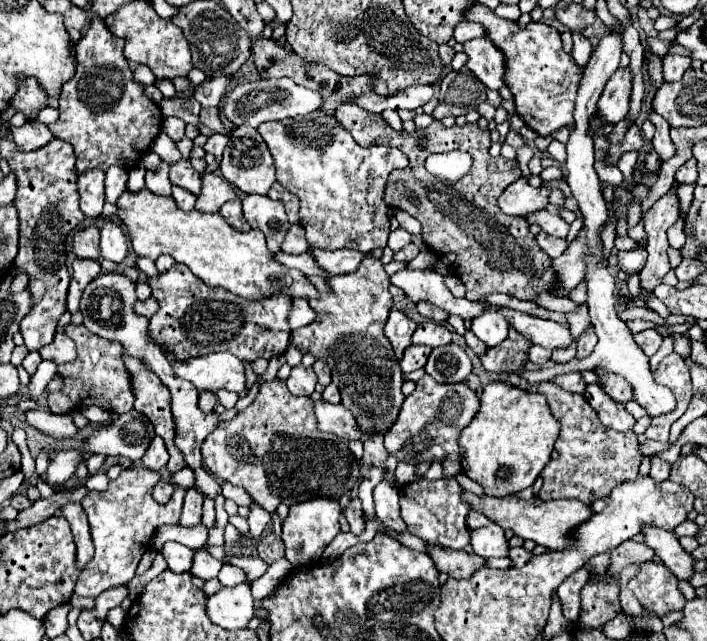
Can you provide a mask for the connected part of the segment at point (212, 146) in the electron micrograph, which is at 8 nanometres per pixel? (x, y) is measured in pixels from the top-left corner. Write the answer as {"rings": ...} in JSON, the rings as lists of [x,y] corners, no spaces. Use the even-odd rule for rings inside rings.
{"rings":[[[212,135],[212,137],[208,137],[208,141],[204,145],[204,151],[212,153],[214,157],[222,157],[222,151],[224,151],[226,143],[228,143],[228,137],[224,137],[224,135]]]}

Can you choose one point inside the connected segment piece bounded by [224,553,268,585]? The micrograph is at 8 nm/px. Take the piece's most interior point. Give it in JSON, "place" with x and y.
{"place":[253,566]}

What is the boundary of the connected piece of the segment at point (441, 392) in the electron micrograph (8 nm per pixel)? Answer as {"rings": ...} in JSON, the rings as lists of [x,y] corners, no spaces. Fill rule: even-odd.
{"rings":[[[424,375],[416,389],[404,399],[398,419],[384,435],[384,447],[398,461],[418,465],[422,461],[460,461],[458,435],[474,419],[480,409],[480,401],[466,383],[440,385],[432,377]]]}

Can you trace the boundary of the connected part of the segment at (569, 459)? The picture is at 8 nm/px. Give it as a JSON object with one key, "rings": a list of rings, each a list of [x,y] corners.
{"rings":[[[534,383],[526,385],[526,391],[542,393],[550,405],[552,415],[560,421],[560,433],[556,439],[556,451],[560,453],[558,459],[552,459],[542,469],[544,485],[538,491],[538,497],[542,501],[550,499],[580,499],[586,505],[600,497],[608,497],[610,491],[626,481],[634,481],[638,477],[640,467],[640,453],[638,453],[638,441],[632,431],[618,433],[612,429],[606,429],[600,421],[596,411],[588,405],[584,395],[568,393],[554,383]]]}

